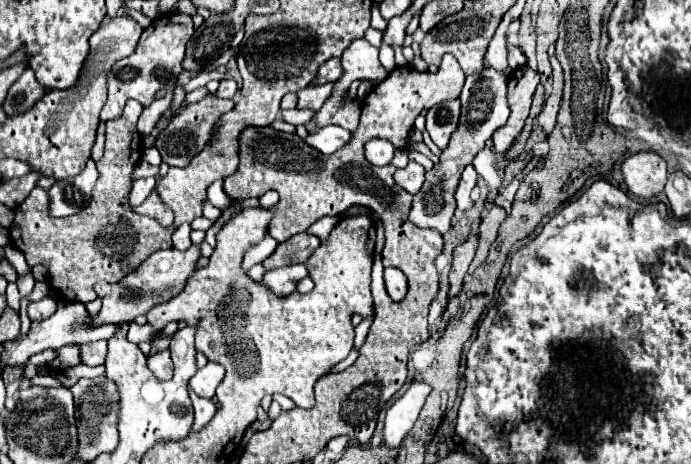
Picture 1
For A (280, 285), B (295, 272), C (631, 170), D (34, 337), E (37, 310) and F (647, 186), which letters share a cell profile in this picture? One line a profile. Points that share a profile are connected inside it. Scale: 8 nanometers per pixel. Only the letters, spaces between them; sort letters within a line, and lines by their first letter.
A B
C F
D
E

